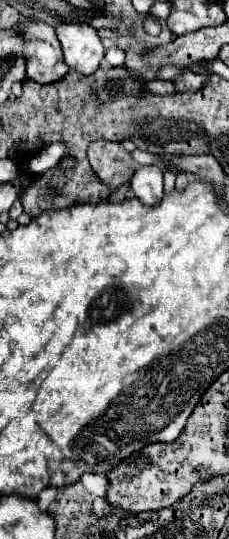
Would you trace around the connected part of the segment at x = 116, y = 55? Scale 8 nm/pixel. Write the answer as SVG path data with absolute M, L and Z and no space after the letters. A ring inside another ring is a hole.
M112 46L112 48L106 52L106 62L108 62L110 66L120 66L120 64L124 64L124 58L126 58L124 50L120 50L120 48L116 48L116 46Z

